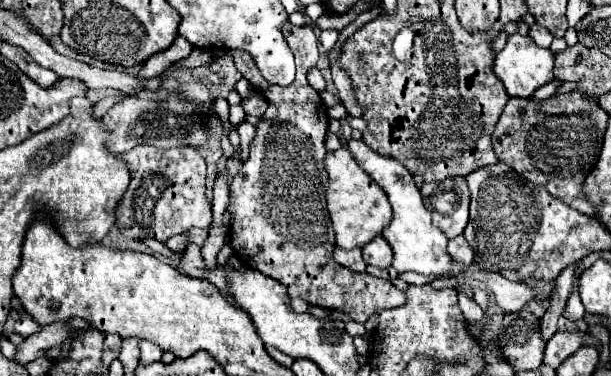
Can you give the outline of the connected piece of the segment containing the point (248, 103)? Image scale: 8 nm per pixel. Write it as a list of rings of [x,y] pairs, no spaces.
[[[254,93],[248,99],[242,99],[242,107],[244,107],[246,115],[262,117],[266,113],[266,109],[268,109],[268,103],[266,103],[266,99],[260,93]]]

